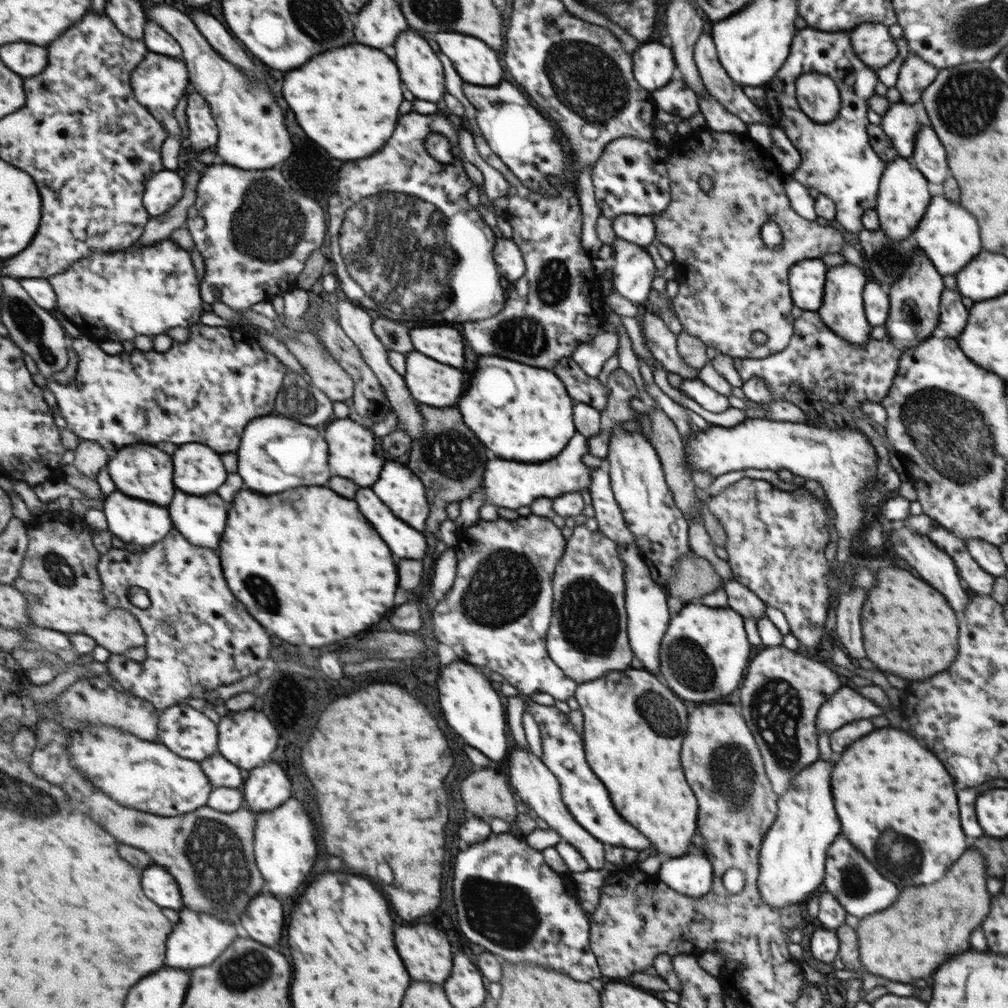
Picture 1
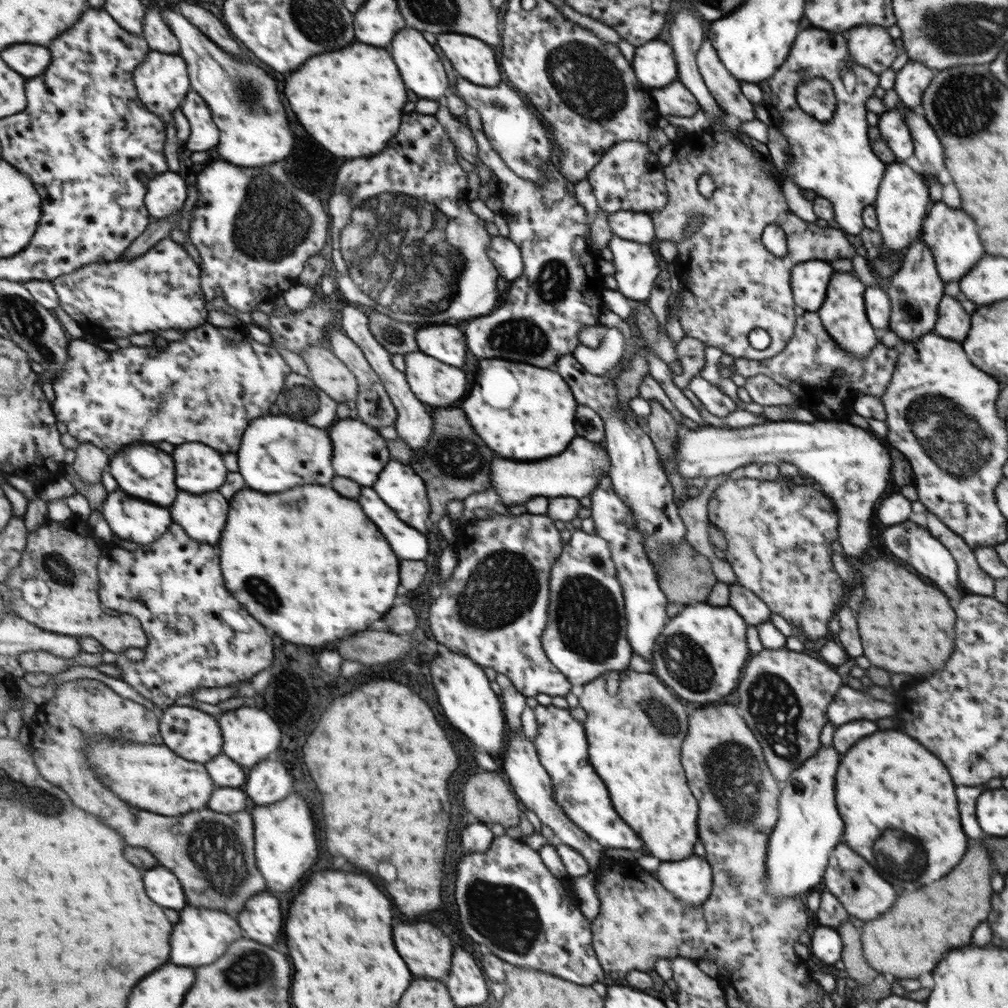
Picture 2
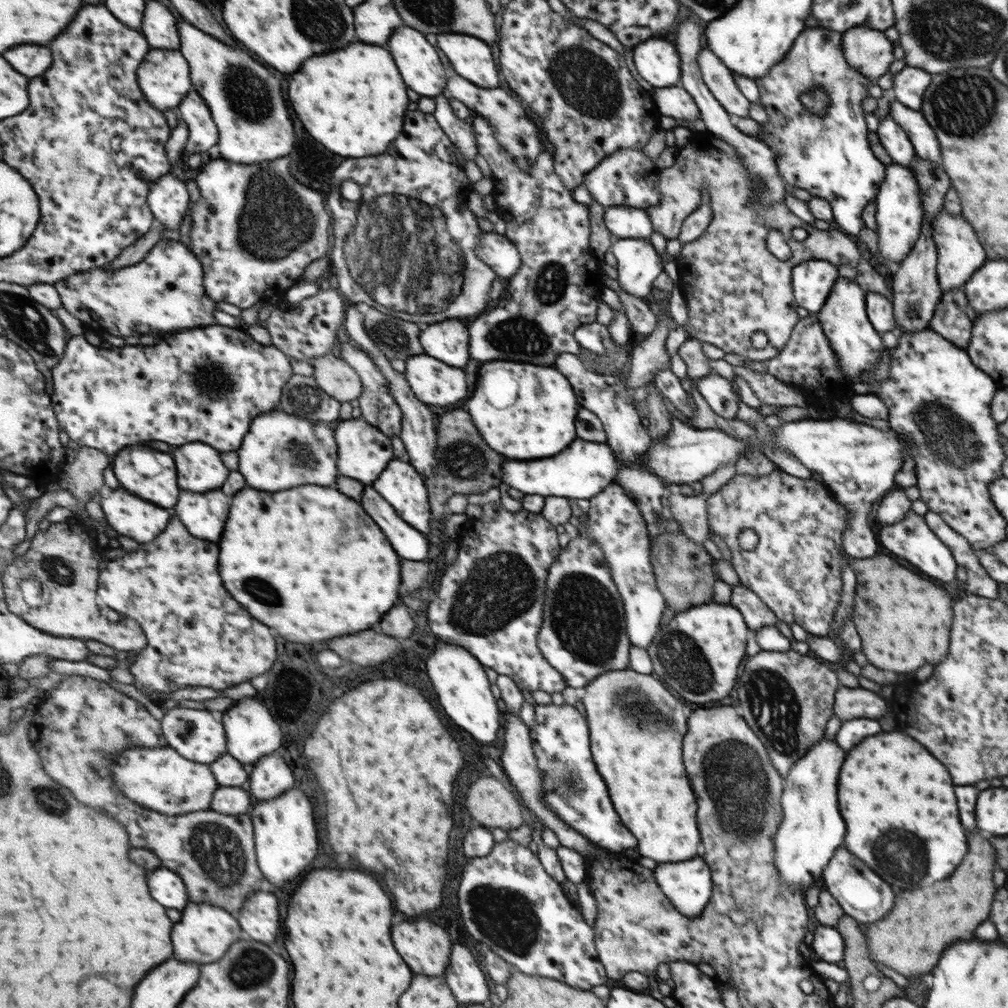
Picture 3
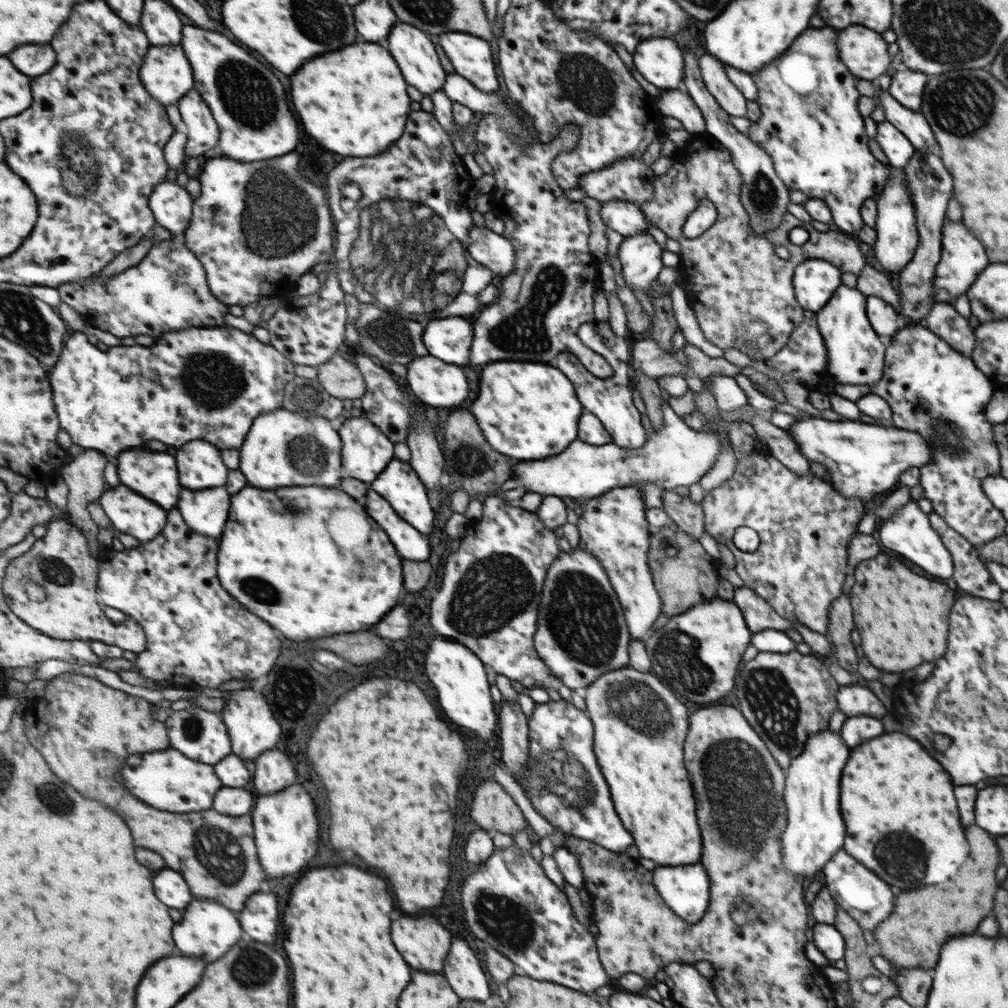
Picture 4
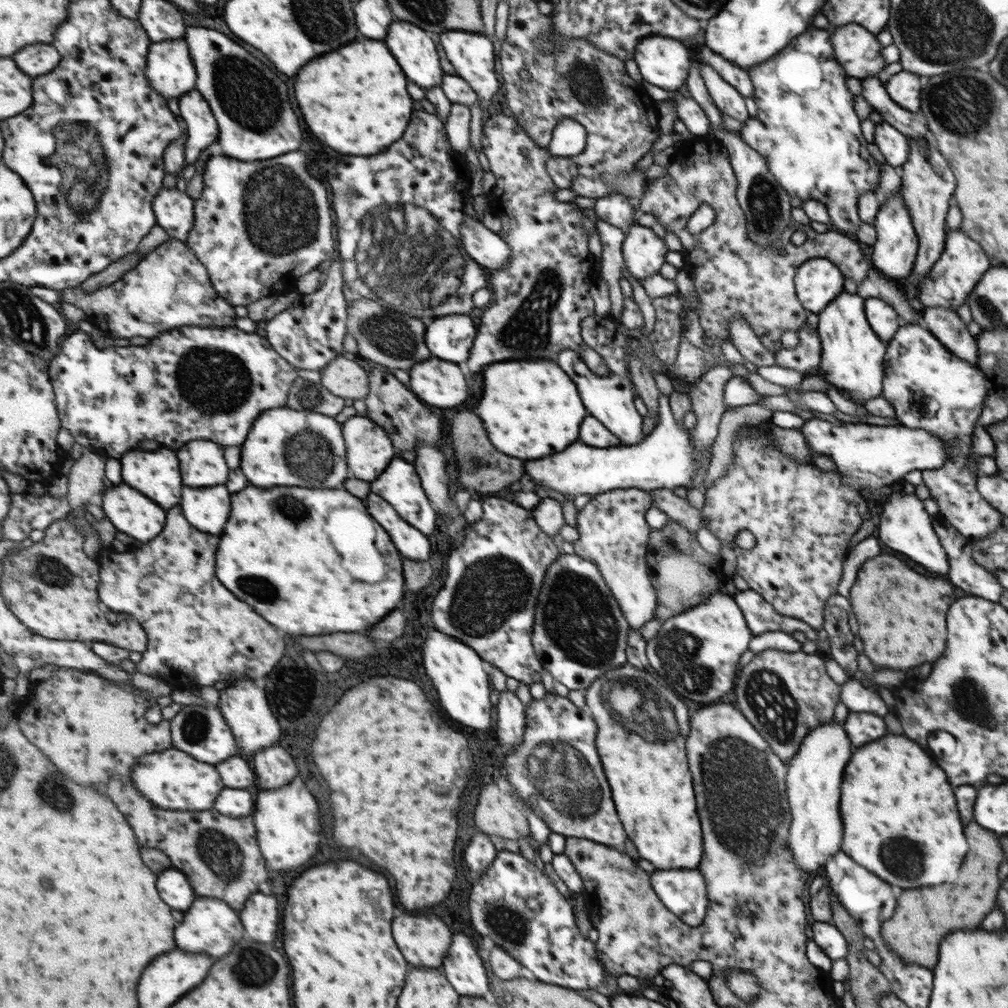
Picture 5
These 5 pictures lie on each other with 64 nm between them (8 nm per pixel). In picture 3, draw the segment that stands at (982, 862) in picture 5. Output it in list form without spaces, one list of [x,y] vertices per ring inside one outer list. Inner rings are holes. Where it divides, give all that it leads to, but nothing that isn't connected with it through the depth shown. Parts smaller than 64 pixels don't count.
[[[977,830],[969,832],[969,856],[965,856],[965,864],[961,864],[945,884],[937,884],[931,890],[915,890],[915,894],[921,894],[921,902],[913,902],[913,892],[897,894],[897,908],[893,908],[881,924],[871,924],[867,928],[865,936],[871,962],[883,964],[905,978],[921,976],[937,964],[947,944],[973,938],[975,926],[989,916],[989,906],[993,906],[995,886],[991,882],[991,872],[995,856],[993,844],[981,838]]]

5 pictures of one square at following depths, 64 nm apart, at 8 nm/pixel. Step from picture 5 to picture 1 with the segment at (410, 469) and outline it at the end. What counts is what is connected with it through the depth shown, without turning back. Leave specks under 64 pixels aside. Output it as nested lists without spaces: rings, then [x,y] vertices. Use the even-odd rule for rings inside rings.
[[[389,462],[385,464],[385,472],[381,472],[381,480],[371,486],[371,490],[385,500],[385,504],[391,508],[391,512],[407,522],[409,526],[417,528],[419,532],[425,530],[425,518],[427,516],[427,488],[413,470],[407,468],[407,464]]]

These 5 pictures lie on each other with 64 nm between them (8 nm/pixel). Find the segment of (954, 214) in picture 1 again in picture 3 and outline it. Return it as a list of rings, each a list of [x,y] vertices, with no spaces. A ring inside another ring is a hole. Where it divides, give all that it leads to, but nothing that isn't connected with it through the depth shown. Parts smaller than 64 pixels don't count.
[[[941,210],[933,222],[933,238],[937,242],[937,254],[939,254],[937,278],[941,282],[941,296],[945,298],[947,292],[963,288],[965,282],[971,280],[973,272],[977,272],[977,268],[985,264],[985,252],[977,242],[971,226],[961,216],[947,214],[945,210]]]

